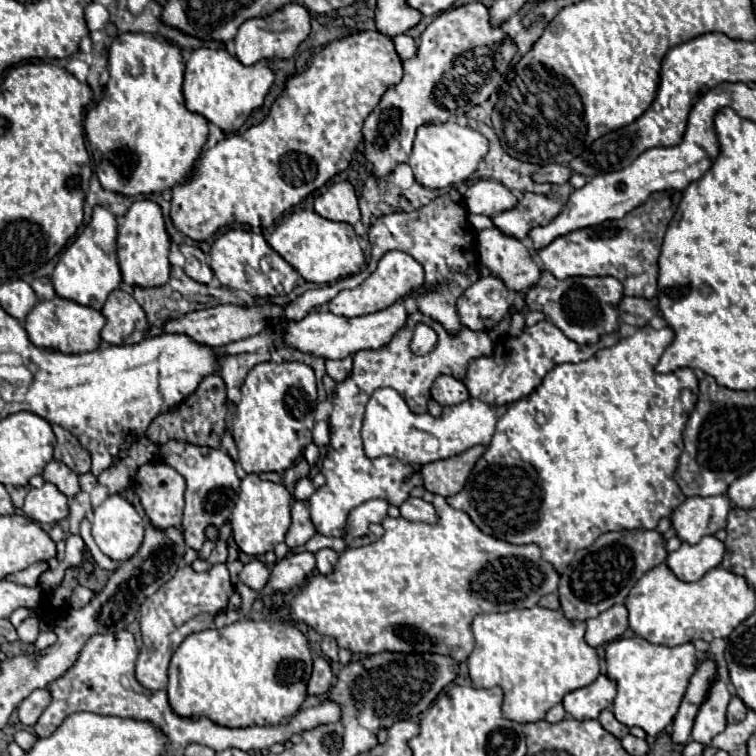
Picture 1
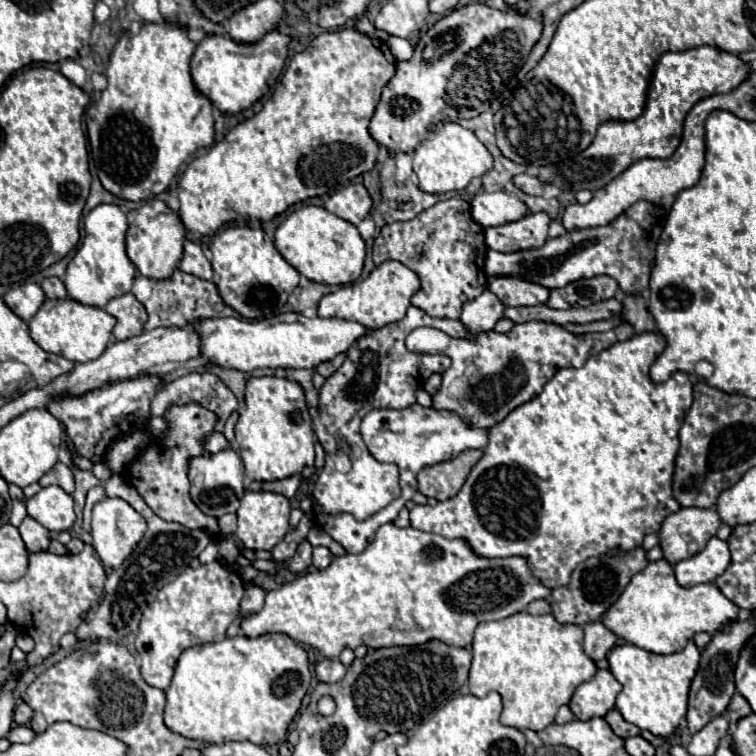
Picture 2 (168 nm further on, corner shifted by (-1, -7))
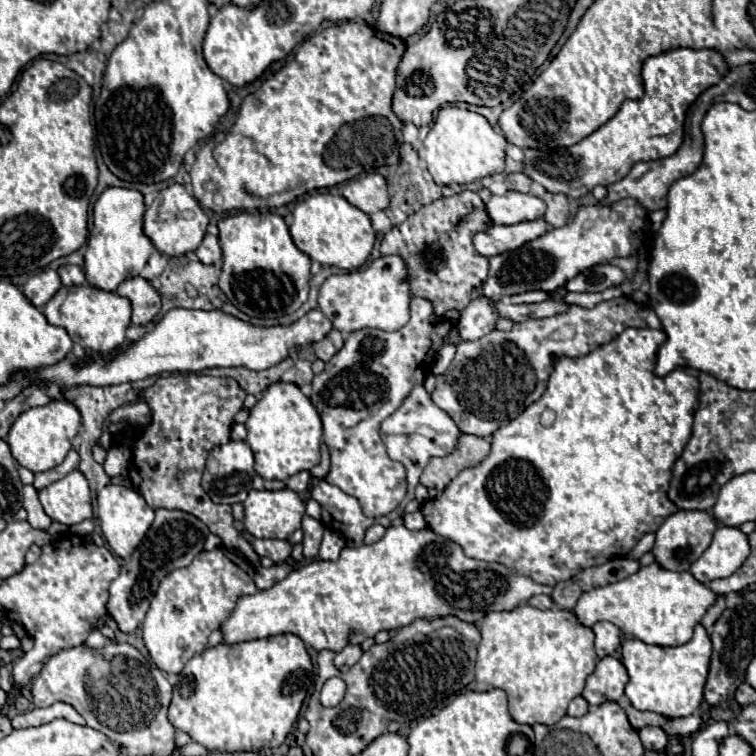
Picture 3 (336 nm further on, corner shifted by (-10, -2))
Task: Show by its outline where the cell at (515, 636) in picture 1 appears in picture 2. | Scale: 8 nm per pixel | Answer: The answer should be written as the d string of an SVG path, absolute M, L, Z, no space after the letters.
M528 612L512 614L504 620L482 622L476 626L474 642L472 642L472 668L470 668L470 692L478 698L486 696L488 692L496 690L502 696L504 710L500 722L504 726L512 726L518 730L542 730L554 722L554 716L562 704L570 702L574 690L584 684L586 680L594 678L596 664L586 656L582 648L584 632L578 624L560 624L554 620L552 614L532 616Z

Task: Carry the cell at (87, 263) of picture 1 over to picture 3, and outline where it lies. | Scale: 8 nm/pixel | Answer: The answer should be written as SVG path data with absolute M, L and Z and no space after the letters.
M109 187L101 193L93 207L93 229L85 251L85 279L91 287L103 291L115 291L119 283L133 279L147 265L147 259L155 251L151 241L143 235L143 195L135 189Z

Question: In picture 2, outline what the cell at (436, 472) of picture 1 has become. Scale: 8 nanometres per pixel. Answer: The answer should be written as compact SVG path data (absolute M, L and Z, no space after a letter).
M464 450L456 458L426 466L418 472L418 490L436 500L448 500L458 494L466 476L480 460L482 450Z

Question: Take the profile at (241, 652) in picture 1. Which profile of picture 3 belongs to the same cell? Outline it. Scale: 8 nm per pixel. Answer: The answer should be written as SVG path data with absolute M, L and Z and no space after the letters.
M291 633L245 643L219 643L189 659L173 685L173 701L169 705L169 721L175 729L191 735L193 741L211 751L257 751L279 747L293 729L303 699L313 681L313 663L305 643Z

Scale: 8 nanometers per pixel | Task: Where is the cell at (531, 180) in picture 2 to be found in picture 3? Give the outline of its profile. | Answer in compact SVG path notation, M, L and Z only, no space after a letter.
M511 173L505 177L505 185L513 191L521 191L521 193L529 193L531 189L531 179L525 173Z

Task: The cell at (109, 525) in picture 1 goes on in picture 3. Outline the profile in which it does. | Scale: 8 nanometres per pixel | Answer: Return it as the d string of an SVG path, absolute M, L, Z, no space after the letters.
M111 483L99 491L97 505L99 505L97 507L97 519L101 525L103 537L107 541L107 547L117 557L129 559L153 523L153 509L145 503L145 499L137 491L133 491L129 487L121 487L121 485L111 485Z

